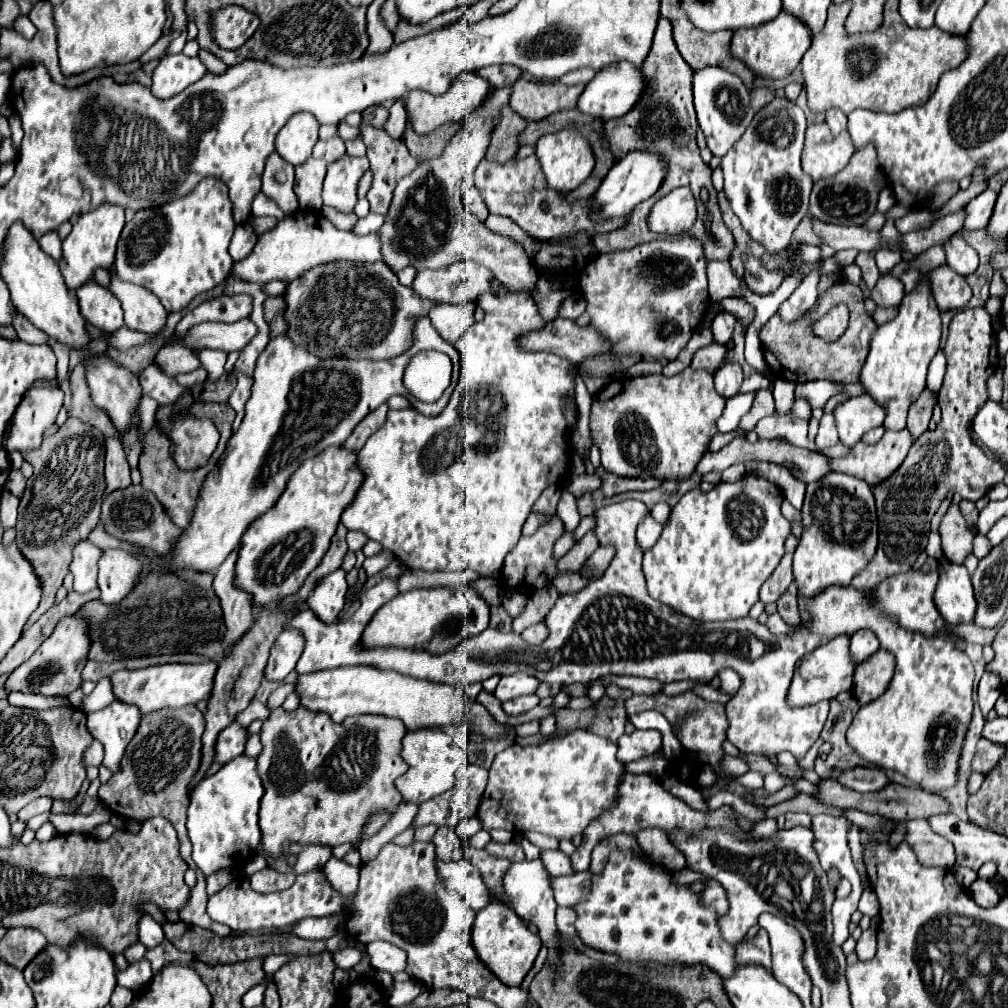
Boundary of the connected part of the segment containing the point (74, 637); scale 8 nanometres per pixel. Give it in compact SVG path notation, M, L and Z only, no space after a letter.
M66 616L58 622L58 626L50 634L50 638L46 638L40 644L38 652L34 652L28 662L20 664L8 676L4 688L8 692L18 690L18 692L34 692L34 694L42 694L42 696L68 696L72 690L80 688L80 684L82 684L80 670L86 662L88 648L90 648L90 640L88 640L86 622L76 616Z

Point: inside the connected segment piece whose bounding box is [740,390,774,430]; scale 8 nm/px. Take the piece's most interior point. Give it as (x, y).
(763, 406)

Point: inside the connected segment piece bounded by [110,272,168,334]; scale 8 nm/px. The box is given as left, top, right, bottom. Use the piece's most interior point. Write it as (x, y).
(142, 310)

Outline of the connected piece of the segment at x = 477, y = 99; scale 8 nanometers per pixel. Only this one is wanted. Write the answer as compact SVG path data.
M464 72L462 76L458 76L452 84L452 88L446 94L434 96L430 92L420 92L420 90L412 90L404 102L406 102L406 110L408 116L412 118L412 126L418 134L428 134L434 128L438 128L444 122L460 122L466 116L470 116L472 112L476 112L476 108L480 104L484 104L484 100L488 98L488 94L492 92L492 86L488 84L488 80L484 80L482 76L478 76L476 72Z

